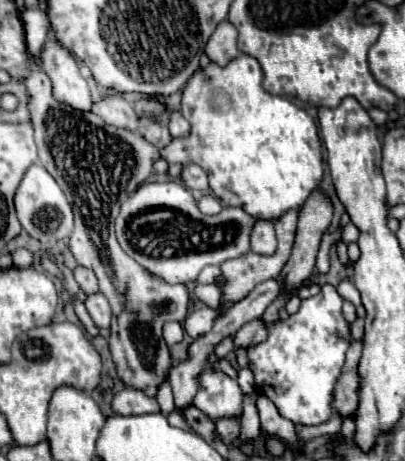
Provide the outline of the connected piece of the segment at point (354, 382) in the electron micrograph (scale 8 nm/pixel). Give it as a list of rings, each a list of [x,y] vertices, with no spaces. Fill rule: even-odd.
[[[352,341],[346,353],[346,365],[342,369],[342,375],[336,381],[334,387],[334,401],[332,401],[332,409],[336,415],[340,415],[342,419],[352,417],[358,405],[358,361],[360,361],[360,353],[362,353],[362,343],[360,341]]]

